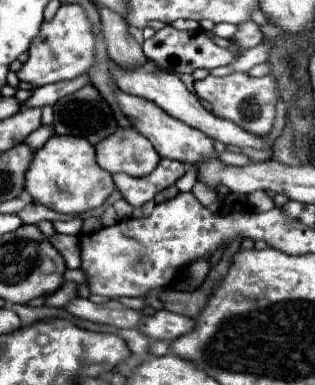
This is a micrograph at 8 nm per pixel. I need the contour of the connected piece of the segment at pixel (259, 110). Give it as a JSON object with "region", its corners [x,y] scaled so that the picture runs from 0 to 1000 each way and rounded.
{"region":[[[752,190],[752,195],[714,195],[714,200],[651,200],[638,210],[619,210],[619,242],[651,257],[670,273],[670,288],[708,309],[740,309],[759,330],[778,330],[784,340],[803,340],[829,356],[854,351],[873,314],[879,262],[892,257],[892,236],[879,226],[879,205],[860,195],[841,200],[790,200],[790,190]]]}

